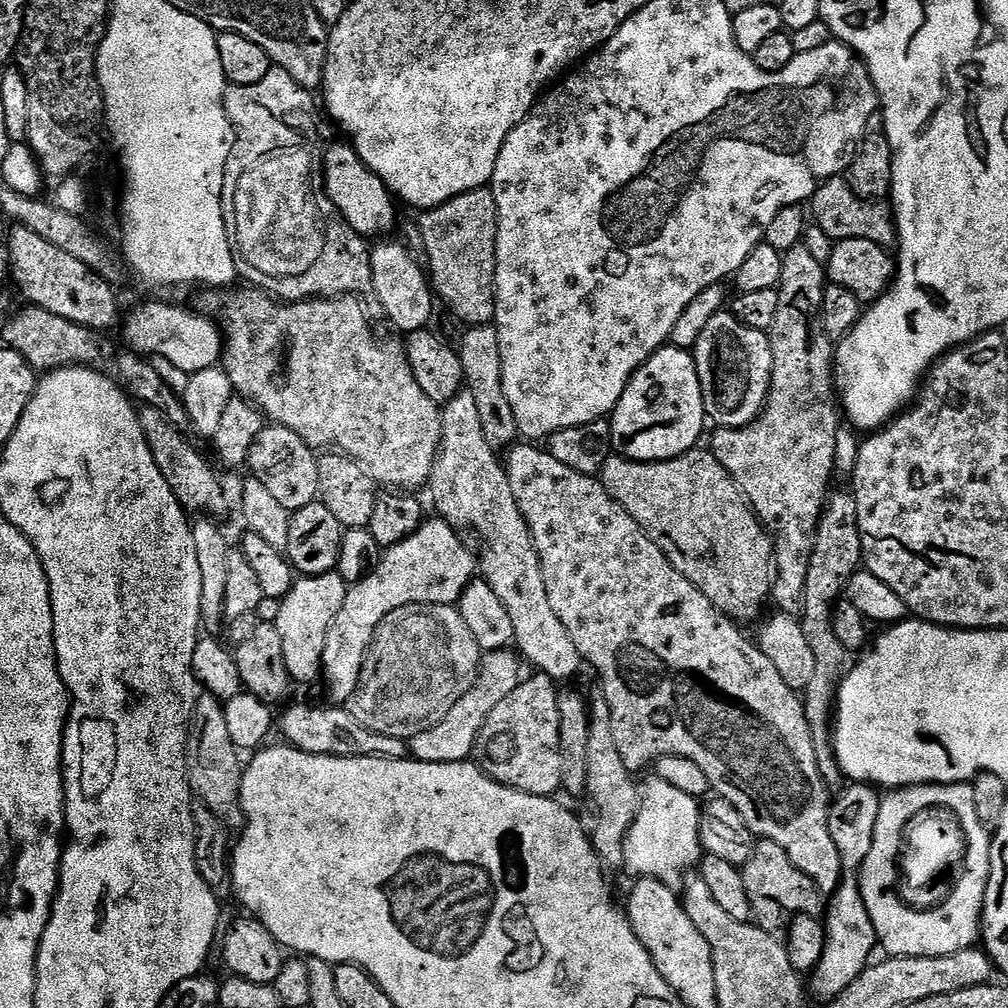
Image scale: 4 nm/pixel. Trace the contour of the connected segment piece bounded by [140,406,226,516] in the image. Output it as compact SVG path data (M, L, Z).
M143 407L140 412L140 424L146 434L154 462L166 478L170 490L174 491L181 505L186 510L217 516L226 508L224 490L211 466L205 458L188 442L184 434L167 420L165 414L158 409Z

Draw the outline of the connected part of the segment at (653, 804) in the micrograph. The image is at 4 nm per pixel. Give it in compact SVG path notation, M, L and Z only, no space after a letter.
M651 776L645 781L642 780L640 793L642 794L642 802L639 804L639 812L624 844L625 873L628 872L632 878L652 877L670 886L673 890L679 889L686 873L695 869L702 859L702 845L700 843L701 801L657 776Z

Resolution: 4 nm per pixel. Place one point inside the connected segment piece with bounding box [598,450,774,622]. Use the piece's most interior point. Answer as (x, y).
(689, 506)

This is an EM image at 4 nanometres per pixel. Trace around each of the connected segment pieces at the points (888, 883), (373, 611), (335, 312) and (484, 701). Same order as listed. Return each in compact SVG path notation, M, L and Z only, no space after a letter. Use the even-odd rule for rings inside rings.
M971 783L959 784L913 784L907 788L897 788L889 791L880 801L878 822L874 826L874 846L870 846L870 854L866 854L866 862L861 866L858 879L860 893L866 902L866 910L870 910L870 922L874 922L876 939L881 949L885 948L889 957L900 956L942 956L952 955L956 951L964 951L973 947L982 936L982 900L978 895L983 893L984 885L988 883L988 857L992 853L990 834L978 822L978 813L974 811L974 790ZM925 804L952 804L960 816L964 816L964 824L968 824L968 835L972 836L972 848L976 848L976 856L968 860L967 876L964 876L964 887L957 889L956 896L952 897L945 908L940 912L932 912L932 916L916 916L916 912L908 912L908 908L900 908L892 896L892 879L894 879L894 857L896 853L896 840L899 840L900 826L912 813L924 808Z
M441 518L425 519L420 527L394 547L381 555L376 565L367 575L349 587L346 602L342 602L342 610L334 618L330 626L330 634L326 634L326 650L322 650L322 684L328 687L333 701L347 702L354 694L362 674L362 662L366 658L366 650L386 614L406 604L450 604L455 605L460 595L468 589L478 572L478 556L468 549L468 544L459 536L457 529Z
M241 287L237 292L225 294L224 301L220 304L220 316L218 315L218 324L222 329L222 367L230 378L233 389L243 399L251 401L271 423L294 430L294 434L301 436L313 449L324 450L320 448L329 444L332 447L329 449L339 450L351 456L368 469L377 485L387 486L392 490L412 490L415 489L415 484L427 485L432 464L440 449L440 436L443 434L442 408L426 396L426 390L422 390L422 386L418 386L405 345L401 341L399 344L396 340L376 340L371 326L364 321L364 308L356 301L359 299L355 295L329 296L289 303L275 299L257 287Z
M511 647L493 648L485 651L480 658L480 671L476 674L476 680L472 683L472 689L462 694L454 707L447 712L446 718L430 730L422 734L414 734L411 740L407 741L406 748L409 748L411 759L422 762L458 762L467 760L477 751L476 740L480 737L480 727L490 718L490 710L506 698L520 684L522 673L520 673L522 660Z

